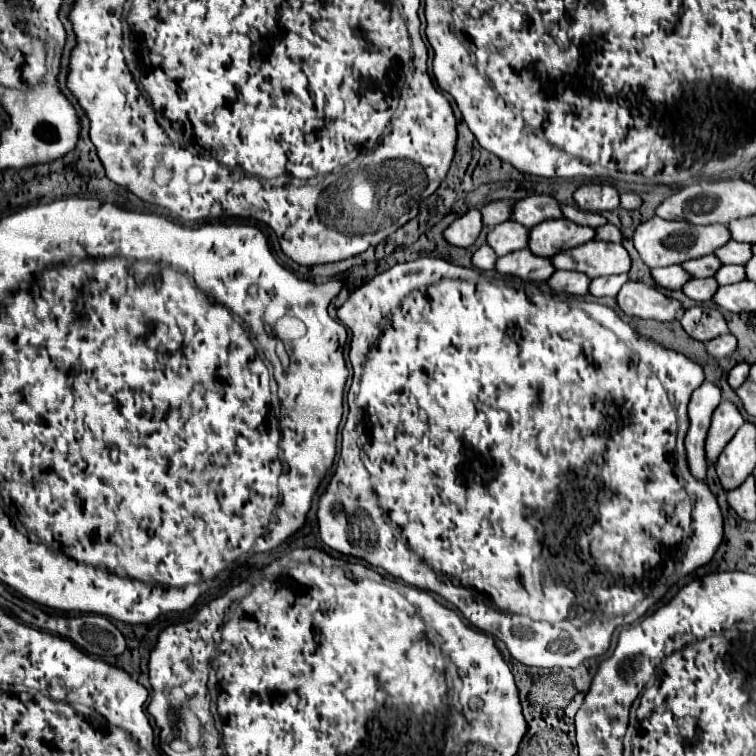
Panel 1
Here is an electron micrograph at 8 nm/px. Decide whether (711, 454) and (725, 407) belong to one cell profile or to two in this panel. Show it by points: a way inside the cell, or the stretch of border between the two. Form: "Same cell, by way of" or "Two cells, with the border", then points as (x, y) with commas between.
Same cell, by way of (724, 428)

